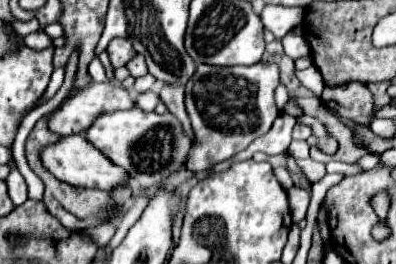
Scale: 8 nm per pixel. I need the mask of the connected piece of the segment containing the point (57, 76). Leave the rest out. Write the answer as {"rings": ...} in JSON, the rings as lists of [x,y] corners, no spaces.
{"rings":[[[58,68],[53,71],[50,82],[48,84],[48,87],[47,87],[45,93],[37,101],[37,106],[45,104],[47,101],[49,101],[55,95],[55,93],[58,91],[58,89],[63,84],[64,73],[65,73],[65,70],[63,70],[63,68]]]}

